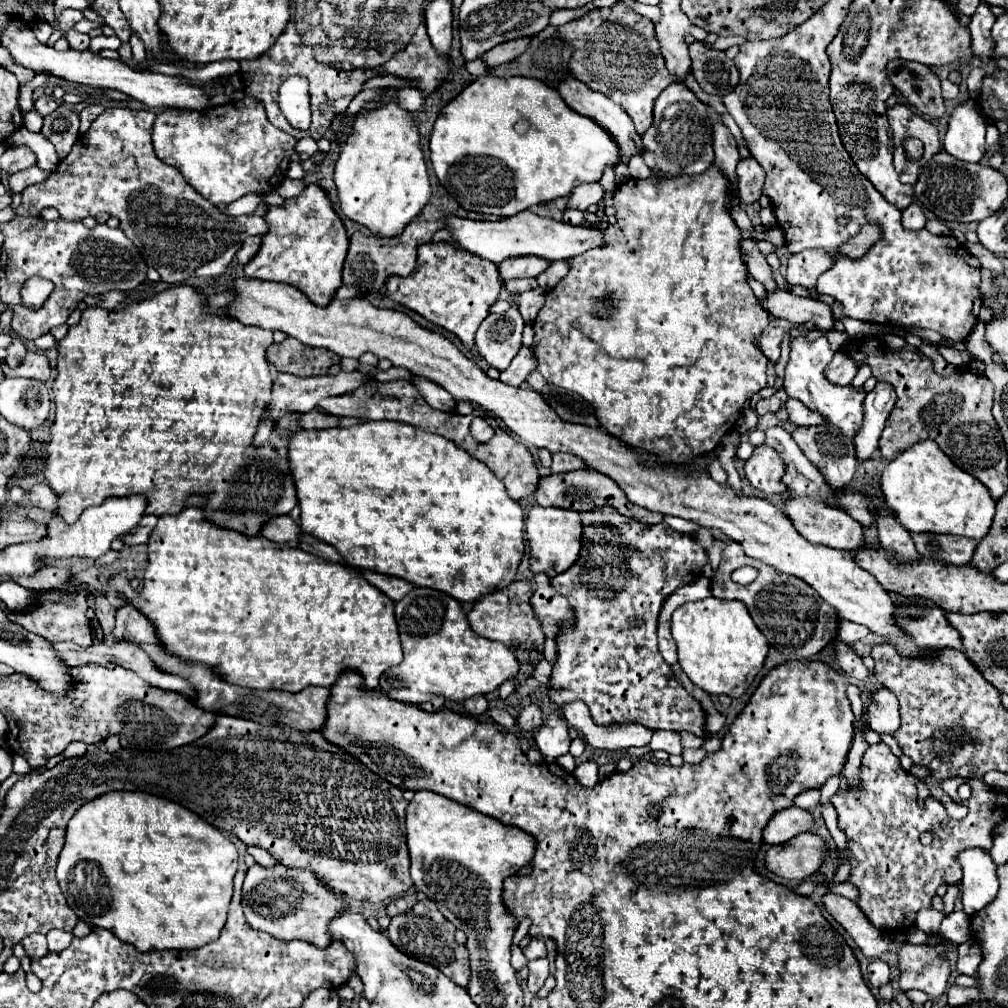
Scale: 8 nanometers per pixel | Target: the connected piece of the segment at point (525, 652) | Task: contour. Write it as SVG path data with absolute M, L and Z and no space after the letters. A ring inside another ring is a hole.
M514 581L510 583L506 589L484 595L480 601L476 601L468 613L468 621L470 627L486 639L492 641L500 641L506 647L510 647L516 655L516 659L520 663L528 663L528 665L538 665L544 657L544 631L542 631L542 623L538 621L532 605L530 605L530 597L532 597L532 585L526 581Z

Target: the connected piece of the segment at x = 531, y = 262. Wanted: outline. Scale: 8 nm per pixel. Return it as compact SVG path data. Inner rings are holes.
M512 257L506 259L504 263L498 265L500 277L502 279L518 279L518 277L538 277L540 273L544 273L548 269L550 261L548 259L540 259L540 257Z

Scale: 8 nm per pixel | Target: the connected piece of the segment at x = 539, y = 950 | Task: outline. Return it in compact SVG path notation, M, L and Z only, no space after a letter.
M532 939L530 945L524 949L524 957L526 957L528 961L546 957L546 953L548 953L548 951L546 951L546 945L544 945L544 941L540 941L540 939Z

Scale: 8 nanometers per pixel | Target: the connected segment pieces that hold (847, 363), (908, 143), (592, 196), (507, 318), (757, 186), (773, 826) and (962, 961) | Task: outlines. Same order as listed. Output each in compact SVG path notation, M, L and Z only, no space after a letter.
M840 351L826 367L826 379L834 385L850 385L854 375L856 375L856 365L852 365L852 359L848 359L848 355Z
M906 137L906 139L904 139L904 151L906 151L906 157L908 157L910 161L916 161L916 159L922 157L924 145L922 145L922 141L916 139L916 137Z
M600 181L584 183L584 185L576 187L576 191L572 191L570 201L568 201L568 207L572 207L572 209L580 209L580 211L586 211L590 205L598 203L602 197L604 197L604 187L600 185Z
M512 305L504 315L488 315L476 331L478 353L498 371L506 369L522 347L524 319Z
M752 157L740 159L738 181L740 181L740 197L744 197L746 203L754 203L760 199L760 191L764 185L764 171L756 163L756 159Z
M788 807L788 809L776 811L762 831L762 841L766 845L784 843L784 841L796 837L798 833L810 831L812 823L814 823L814 819L806 809Z
M968 939L966 943L962 943L958 947L958 971L964 975L976 975L978 965L982 961L982 951L980 951L980 943L976 939Z

